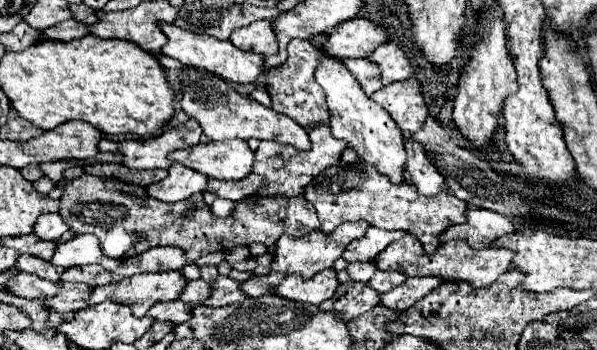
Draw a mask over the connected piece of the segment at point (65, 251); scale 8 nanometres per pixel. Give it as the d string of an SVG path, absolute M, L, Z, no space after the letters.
M80 234L70 242L58 244L56 254L52 256L52 264L60 268L84 266L84 264L100 264L106 270L116 270L122 266L122 260L112 260L102 254L100 242L94 234Z

